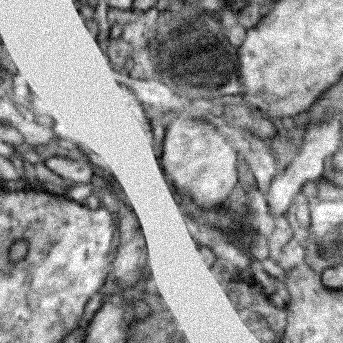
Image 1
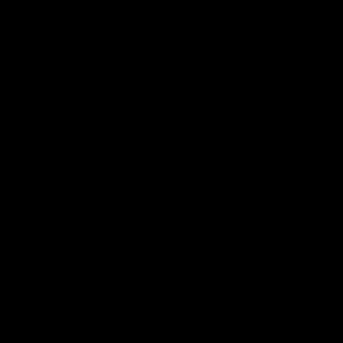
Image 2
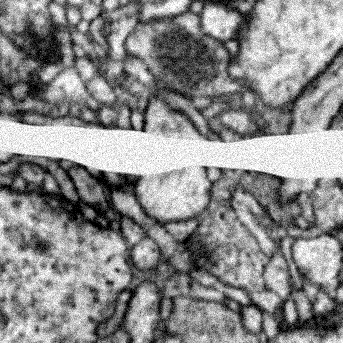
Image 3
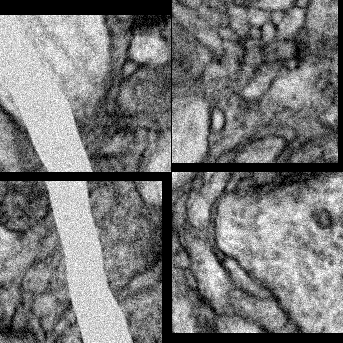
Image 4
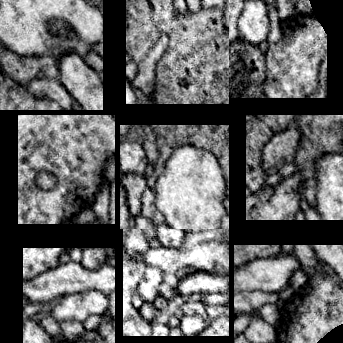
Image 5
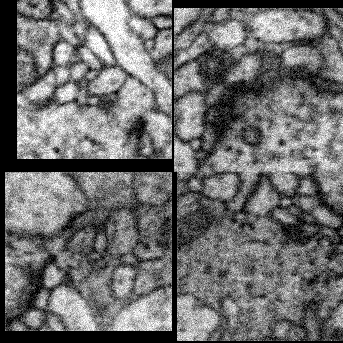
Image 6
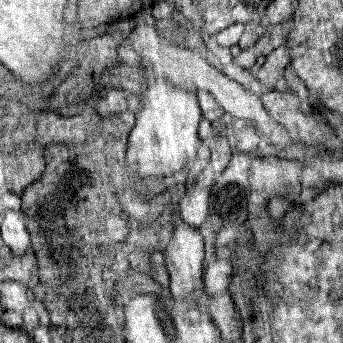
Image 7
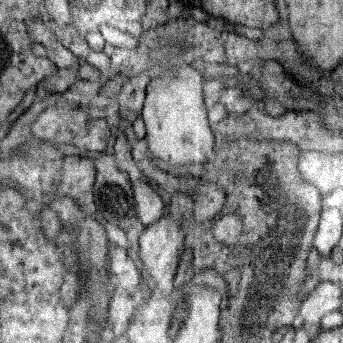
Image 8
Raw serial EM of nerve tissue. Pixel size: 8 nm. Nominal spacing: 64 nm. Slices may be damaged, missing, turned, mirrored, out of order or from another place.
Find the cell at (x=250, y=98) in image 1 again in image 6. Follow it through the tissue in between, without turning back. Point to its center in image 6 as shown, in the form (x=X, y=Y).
(x=11, y=186)

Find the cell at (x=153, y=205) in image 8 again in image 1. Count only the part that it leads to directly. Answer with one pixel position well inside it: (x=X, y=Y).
(x=130, y=262)

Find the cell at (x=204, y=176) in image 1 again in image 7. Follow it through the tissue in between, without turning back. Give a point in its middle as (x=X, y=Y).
(x=164, y=139)

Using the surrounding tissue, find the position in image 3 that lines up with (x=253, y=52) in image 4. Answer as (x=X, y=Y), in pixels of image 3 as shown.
(x=98, y=46)

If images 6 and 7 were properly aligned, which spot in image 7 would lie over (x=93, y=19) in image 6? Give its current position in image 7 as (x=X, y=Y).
(x=204, y=61)

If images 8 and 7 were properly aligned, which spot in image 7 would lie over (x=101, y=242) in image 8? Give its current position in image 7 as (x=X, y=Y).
(x=241, y=242)

